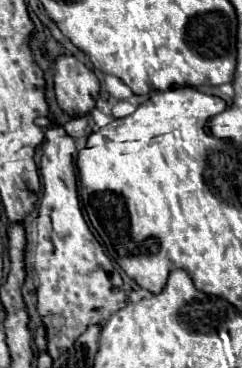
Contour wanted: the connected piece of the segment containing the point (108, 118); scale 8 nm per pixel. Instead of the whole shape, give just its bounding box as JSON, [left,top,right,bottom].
[91,105,114,133]

